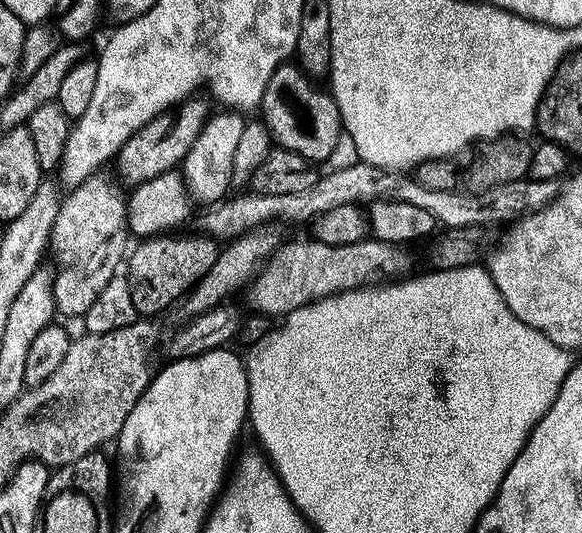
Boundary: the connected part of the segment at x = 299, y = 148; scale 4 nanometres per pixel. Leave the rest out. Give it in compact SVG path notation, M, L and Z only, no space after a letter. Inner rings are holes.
M286 61L280 63L271 73L271 81L267 81L267 89L261 98L259 108L260 118L263 120L266 129L268 129L272 142L280 150L294 151L308 159L314 165L321 165L324 159L329 159L337 151L341 139L343 143L343 128L341 125L341 114L339 105L334 101L332 94L324 86L316 87L314 80L301 70L296 62Z

